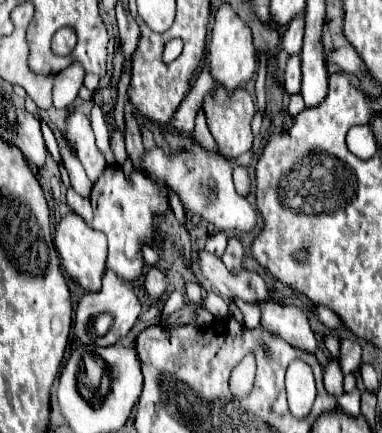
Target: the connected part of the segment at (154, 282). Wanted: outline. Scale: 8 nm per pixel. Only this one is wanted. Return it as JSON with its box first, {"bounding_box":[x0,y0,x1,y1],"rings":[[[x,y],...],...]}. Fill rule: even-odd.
{"bounding_box":[145,266,167,300],"rings":[[[151,266],[149,272],[145,274],[145,288],[153,300],[161,300],[163,292],[167,290],[167,280],[165,276],[157,270],[157,266]]]}

